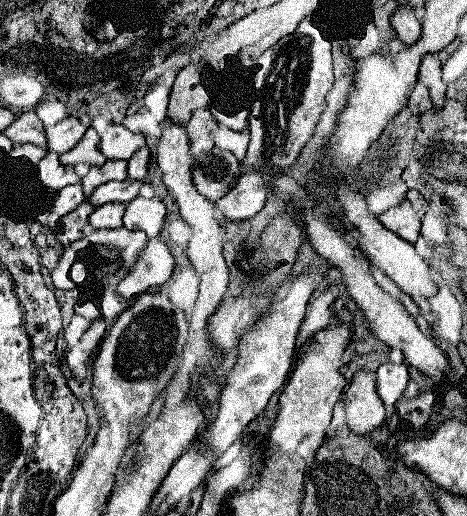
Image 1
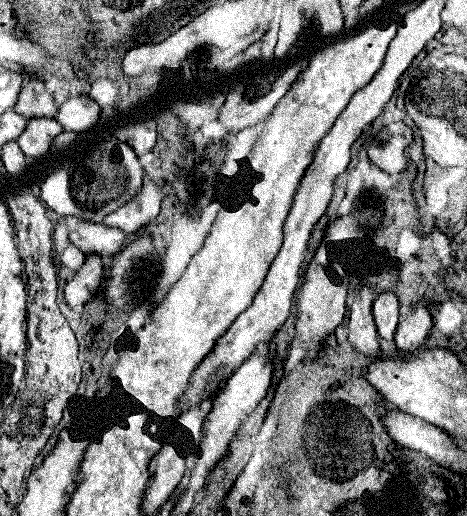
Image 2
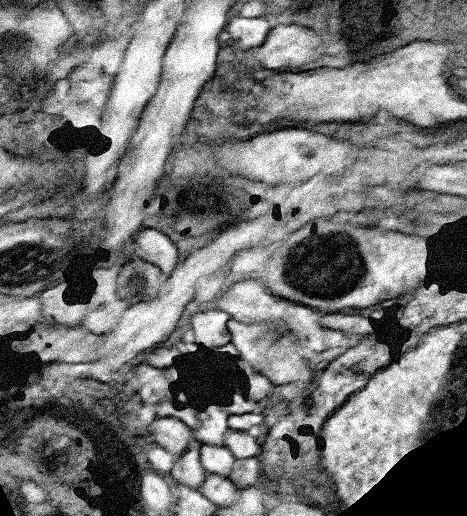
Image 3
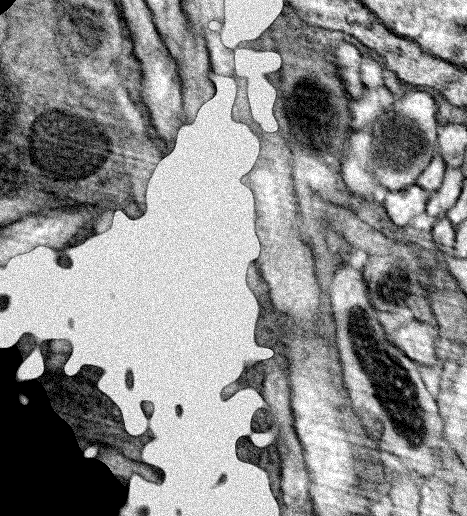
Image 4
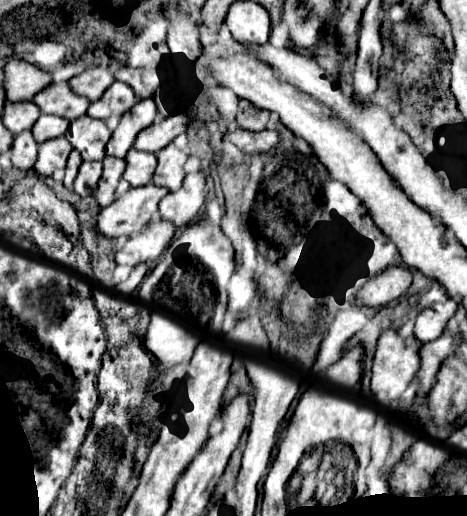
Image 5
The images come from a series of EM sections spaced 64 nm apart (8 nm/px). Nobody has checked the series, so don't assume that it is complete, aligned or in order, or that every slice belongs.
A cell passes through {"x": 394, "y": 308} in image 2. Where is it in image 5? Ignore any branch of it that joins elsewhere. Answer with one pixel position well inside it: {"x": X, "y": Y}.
{"x": 429, "y": 324}

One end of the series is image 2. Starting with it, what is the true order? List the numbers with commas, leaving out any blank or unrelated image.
2, 4, 1, 3, 5

